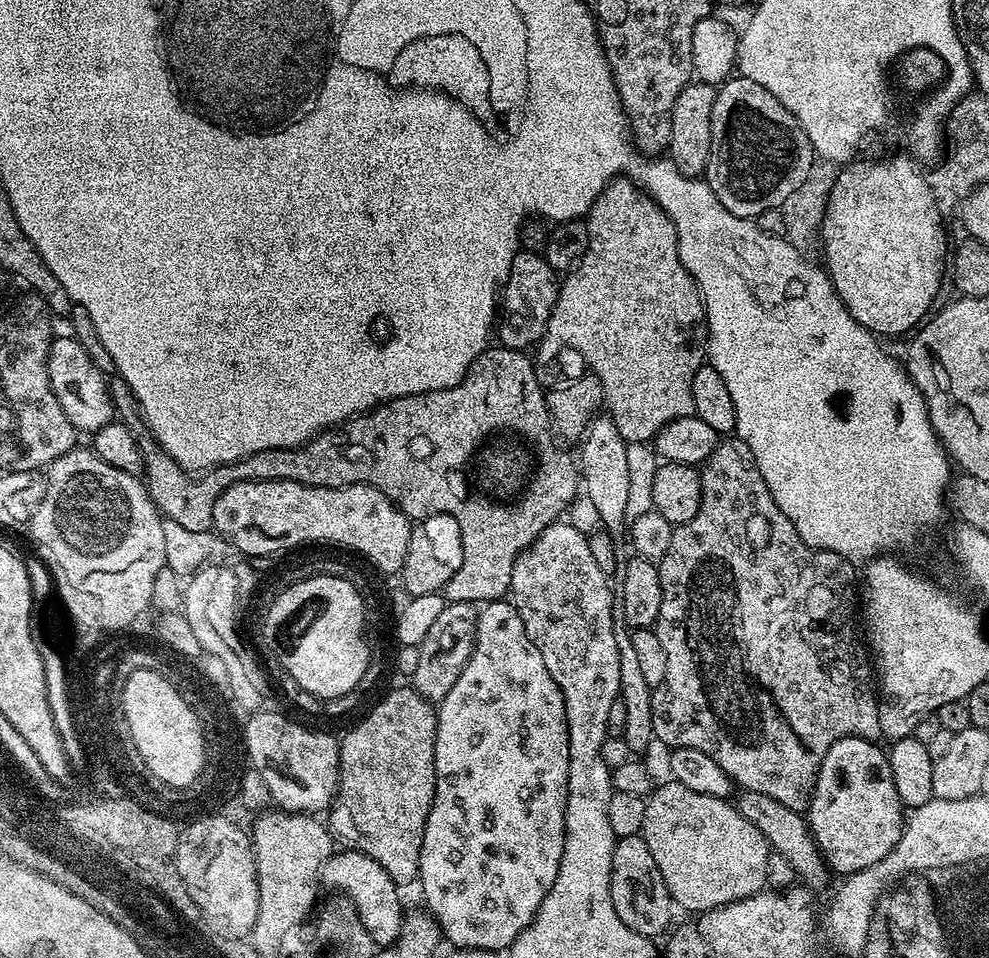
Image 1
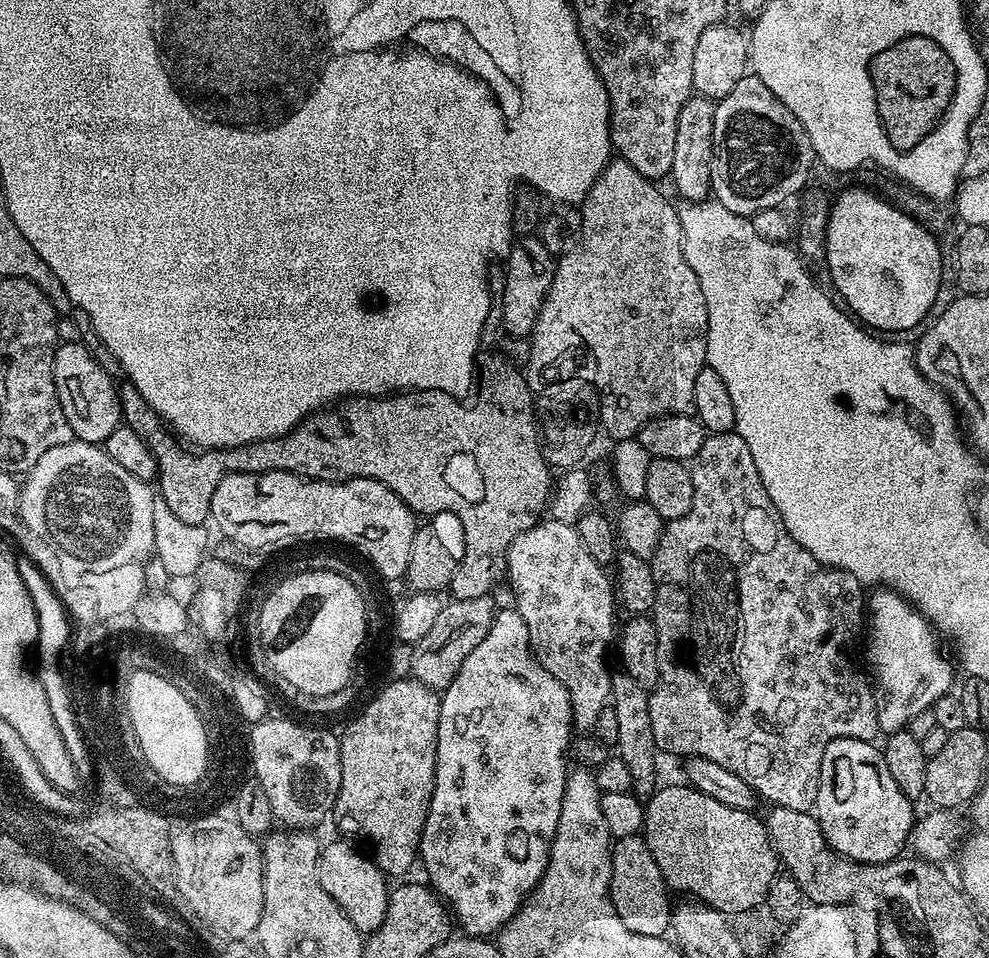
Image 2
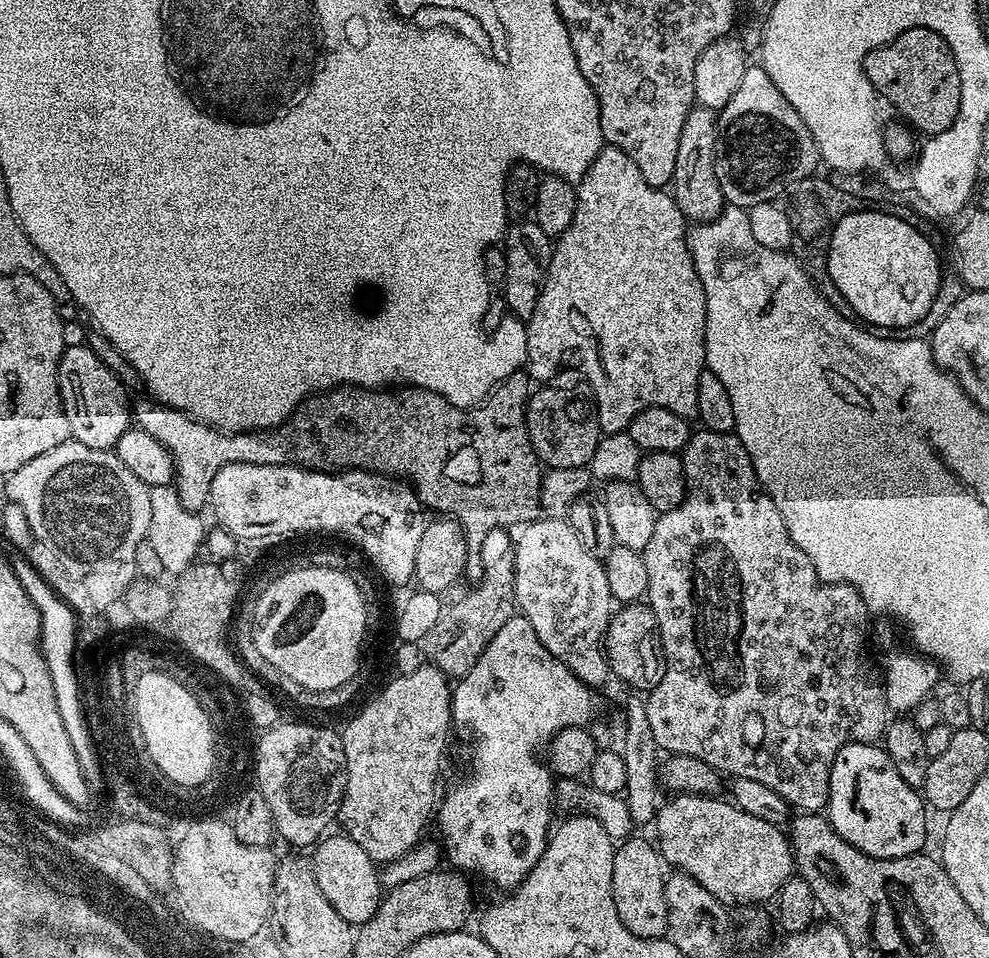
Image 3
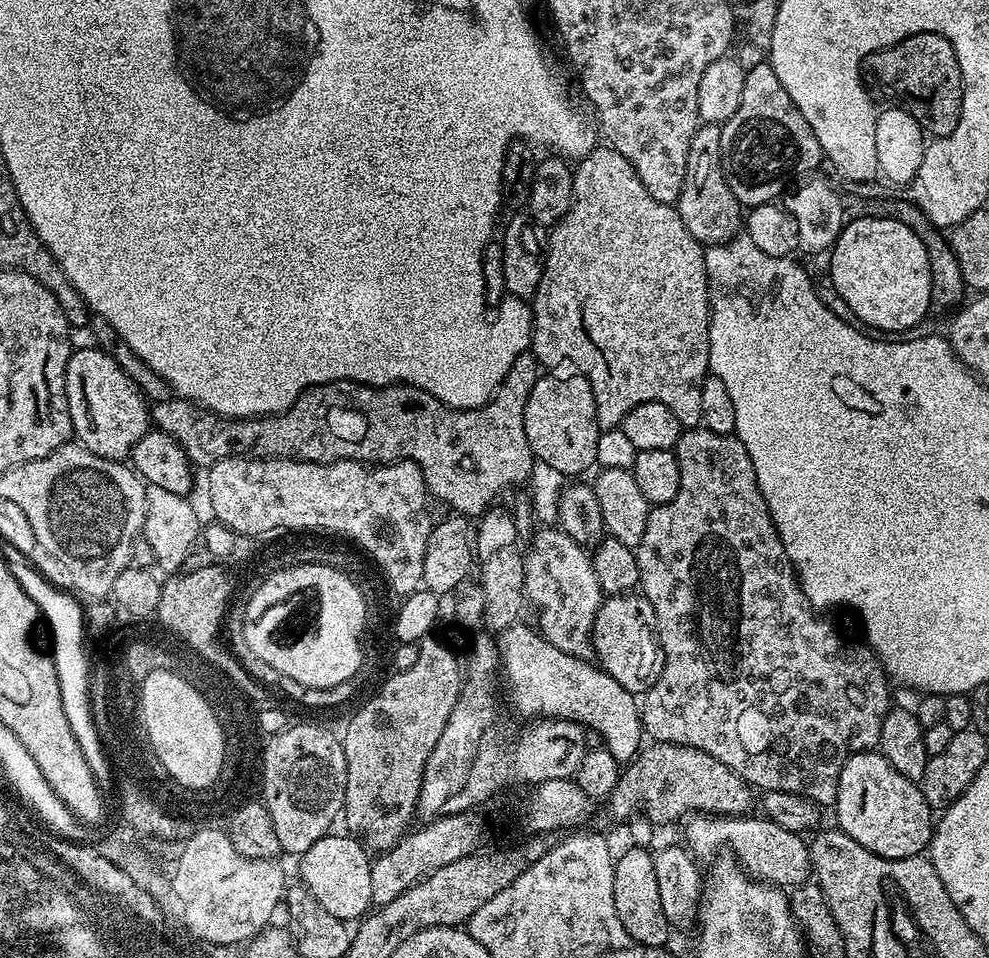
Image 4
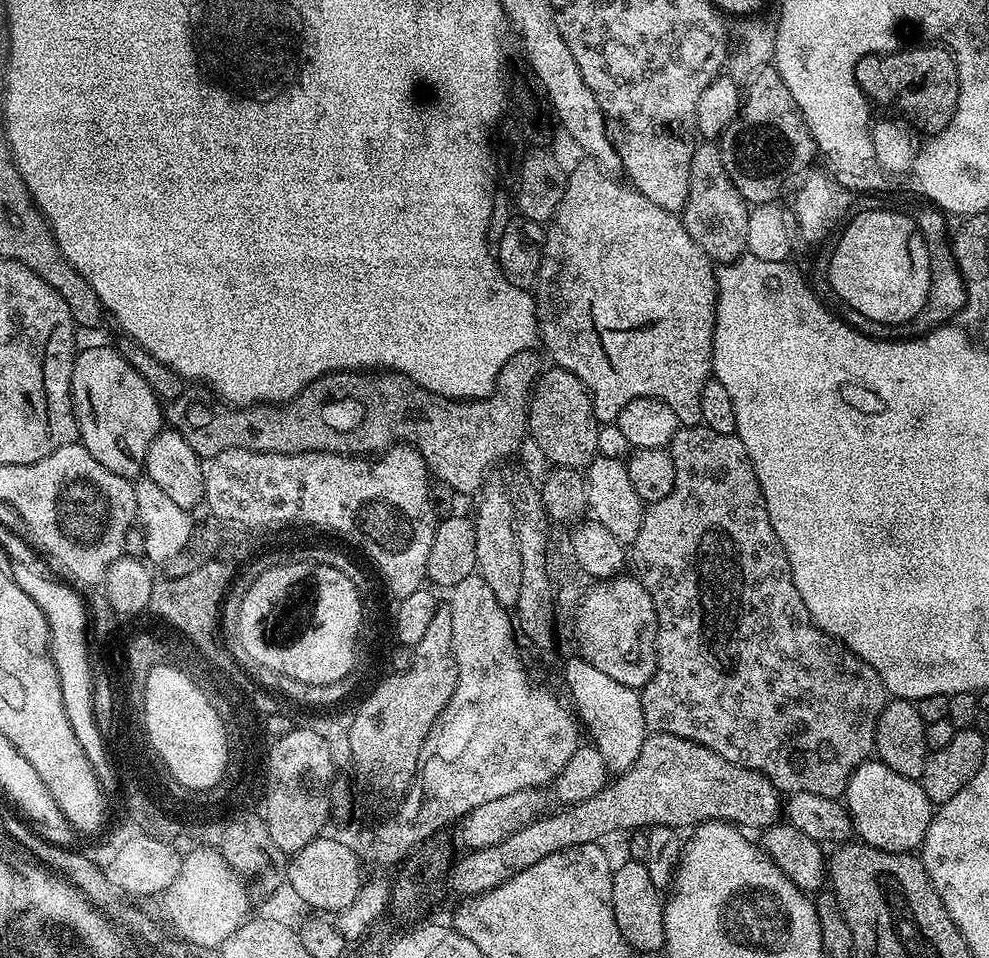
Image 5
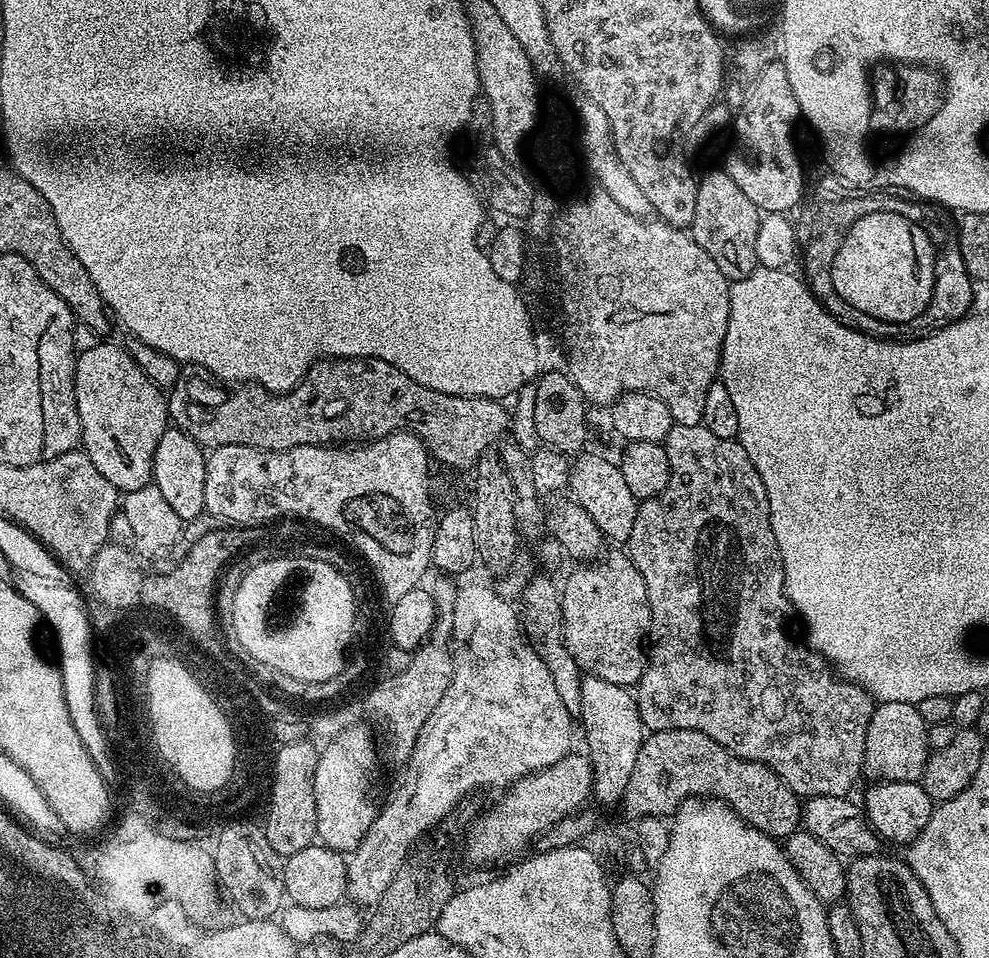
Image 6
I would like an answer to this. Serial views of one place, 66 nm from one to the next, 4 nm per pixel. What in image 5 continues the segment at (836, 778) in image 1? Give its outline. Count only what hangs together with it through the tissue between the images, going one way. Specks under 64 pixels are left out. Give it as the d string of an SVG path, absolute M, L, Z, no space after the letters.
M869 758L856 767L842 800L852 820L853 833L880 852L915 853L926 838L934 811L919 780L911 780L890 770L890 766L878 758Z

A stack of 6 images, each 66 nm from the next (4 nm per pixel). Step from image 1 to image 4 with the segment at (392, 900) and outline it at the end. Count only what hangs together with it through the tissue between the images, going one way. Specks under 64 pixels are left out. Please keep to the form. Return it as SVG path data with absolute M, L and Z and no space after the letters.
M343 834L323 836L310 850L299 857L300 880L309 897L315 900L322 910L334 914L334 918L345 922L359 921L373 907L370 890L370 853L355 836Z

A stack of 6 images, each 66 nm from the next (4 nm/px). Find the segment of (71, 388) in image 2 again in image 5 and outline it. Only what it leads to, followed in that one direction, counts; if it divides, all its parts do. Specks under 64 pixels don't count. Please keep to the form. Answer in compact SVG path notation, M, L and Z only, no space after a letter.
M115 347L82 350L76 353L70 378L72 409L80 431L79 443L94 454L106 470L136 478L144 472L150 442L166 424L166 412L148 380Z

